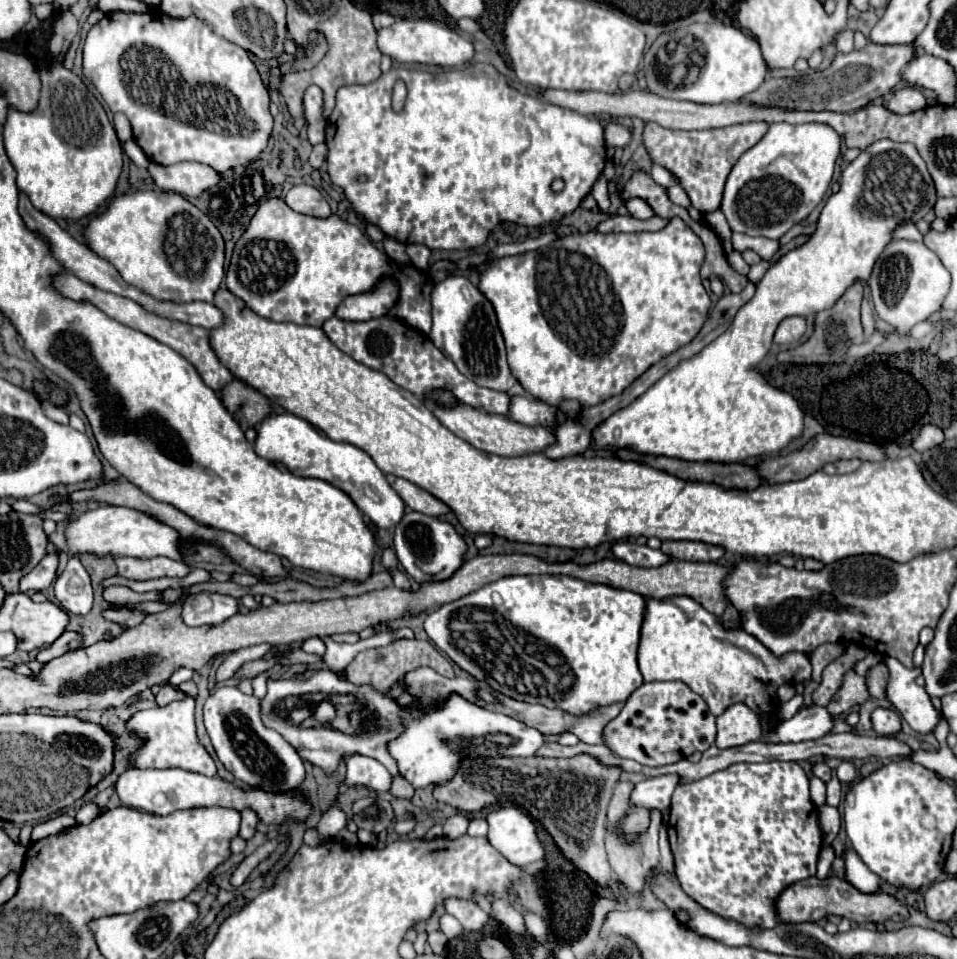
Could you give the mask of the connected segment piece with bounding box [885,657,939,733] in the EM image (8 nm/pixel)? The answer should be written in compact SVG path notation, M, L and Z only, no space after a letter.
M885 659L889 667L889 679L885 685L885 699L895 711L903 715L911 729L917 733L929 733L939 721L939 711L931 705L931 699L923 687L915 683L921 675L919 669L907 669L897 659Z

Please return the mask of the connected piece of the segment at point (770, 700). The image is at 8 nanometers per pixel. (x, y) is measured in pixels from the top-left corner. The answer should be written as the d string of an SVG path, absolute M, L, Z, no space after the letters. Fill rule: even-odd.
M673 595L669 599L645 599L645 617L641 625L641 639L639 639L639 671L645 681L683 681L687 683L703 701L707 703L709 711L717 717L733 703L745 703L759 715L767 715L777 709L777 687L783 683L797 683L811 679L811 663L805 653L793 651L781 657L773 655L759 639L745 633L743 629L725 629L721 627L719 619L705 611L695 599L685 595Z

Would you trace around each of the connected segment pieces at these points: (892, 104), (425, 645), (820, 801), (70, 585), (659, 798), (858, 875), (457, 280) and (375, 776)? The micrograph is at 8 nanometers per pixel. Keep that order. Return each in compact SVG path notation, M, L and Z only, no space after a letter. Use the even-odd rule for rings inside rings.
M903 85L897 91L893 91L891 101L887 103L887 109L893 113L913 113L927 105L923 93L913 85Z
M399 639L387 647L363 651L347 665L345 675L347 675L347 681L351 681L355 685L371 685L373 689L383 691L383 689L389 689L405 673L419 669L419 667L431 667L433 671L437 671L443 677L455 677L453 663L441 651L437 651L429 641L417 641L417 639Z
M817 777L809 779L809 797L813 799L815 807L825 805L825 785L821 779L817 779Z
M71 557L65 571L55 579L55 597L71 615L85 615L93 605L93 587L79 557Z
M659 775L645 779L635 785L631 801L633 805L647 809L665 809L671 805L671 795L679 783L681 783L679 775Z
M845 843L843 859L845 859L845 881L849 881L861 893L881 891L881 879L863 865L863 861L857 857L857 853L849 843Z
M447 275L443 281L435 283L431 291L431 317L433 327L429 339L433 339L433 345L445 357L449 357L465 377L469 377L479 387L503 393L511 391L517 379L511 375L507 365L505 345L493 305L469 279L463 275Z
M353 755L345 759L345 765L347 765L345 787L365 785L373 791L389 791L391 773L379 761L365 755Z

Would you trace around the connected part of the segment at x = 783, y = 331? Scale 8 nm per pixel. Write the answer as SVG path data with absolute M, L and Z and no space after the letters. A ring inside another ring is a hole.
M787 317L779 323L775 331L775 343L795 343L805 333L805 319L803 317Z

